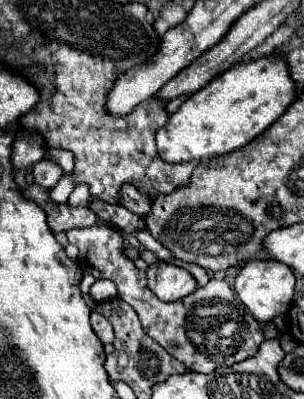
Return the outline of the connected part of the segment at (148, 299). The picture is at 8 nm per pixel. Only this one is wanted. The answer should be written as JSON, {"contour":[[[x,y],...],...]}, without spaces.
{"contour":[[[90,226],[72,228],[66,236],[68,242],[80,250],[78,266],[90,274],[94,268],[98,278],[112,280],[118,286],[118,296],[138,312],[144,332],[178,362],[186,364],[188,370],[210,374],[216,368],[232,366],[254,356],[264,342],[262,326],[238,304],[234,290],[224,280],[210,280],[188,296],[188,304],[186,300],[162,302],[146,286],[146,272],[138,270],[124,254],[124,240],[118,232],[108,226]]]}

